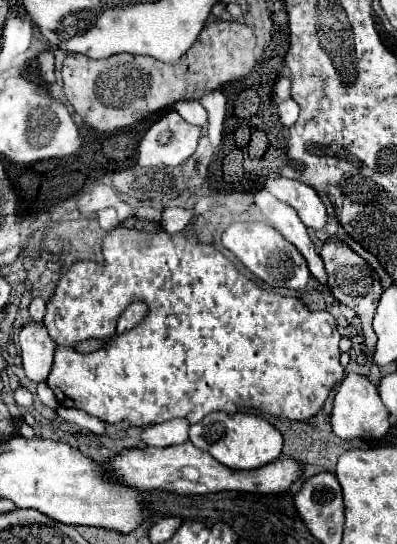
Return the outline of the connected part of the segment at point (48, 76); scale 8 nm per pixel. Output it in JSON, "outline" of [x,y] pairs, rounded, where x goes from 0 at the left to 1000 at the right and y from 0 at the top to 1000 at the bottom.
{"outline":[[[108,92],[98,103],[93,103],[93,110],[98,110],[98,132],[103,132],[103,140],[108,140],[108,147],[113,151],[139,151],[139,132],[134,132],[134,96],[128,92]]]}

